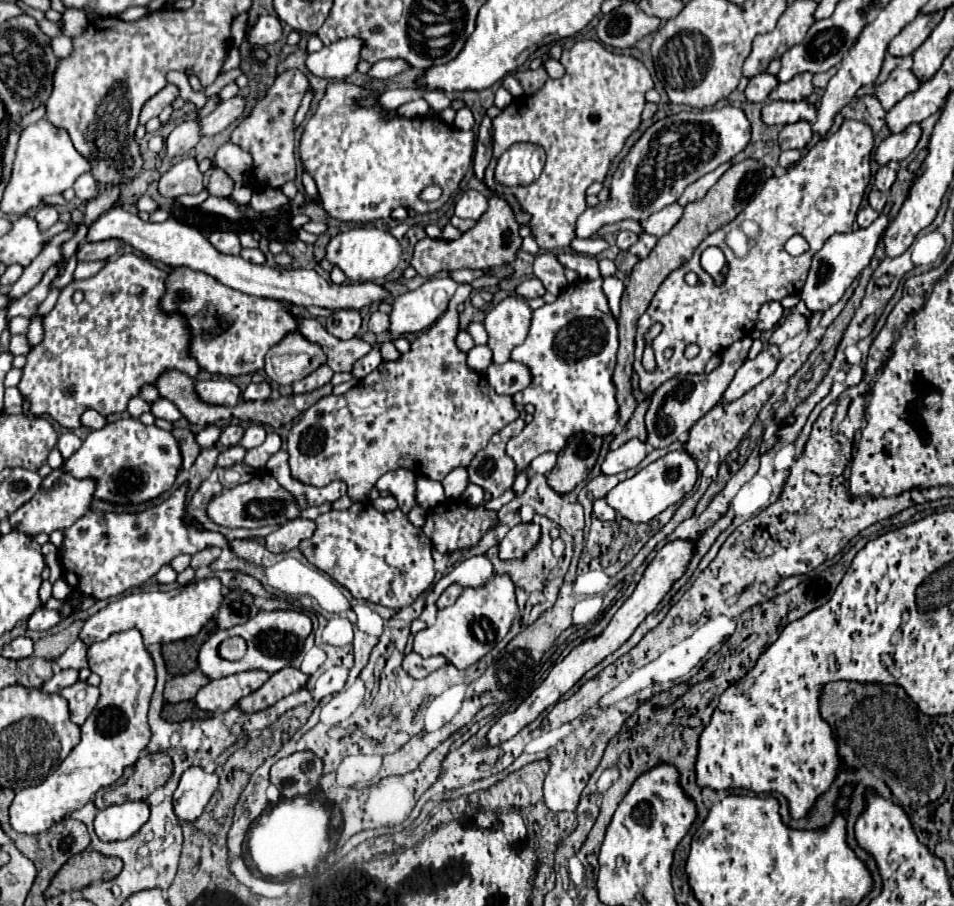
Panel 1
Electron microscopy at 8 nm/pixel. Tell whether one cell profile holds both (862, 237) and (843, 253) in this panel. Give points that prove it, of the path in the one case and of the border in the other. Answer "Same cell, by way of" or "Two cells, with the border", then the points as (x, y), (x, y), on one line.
Same cell, by way of (851, 241)

